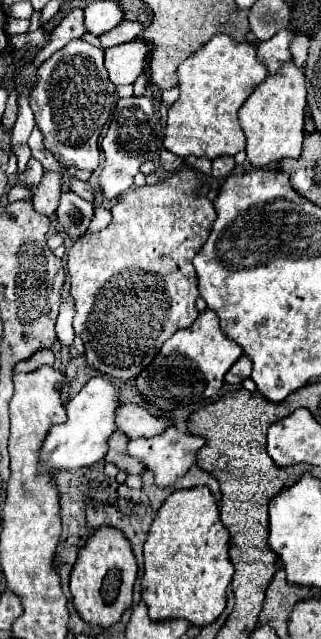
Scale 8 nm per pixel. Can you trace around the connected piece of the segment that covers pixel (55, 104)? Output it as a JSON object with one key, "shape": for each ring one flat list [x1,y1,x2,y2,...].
{"shape":[[82,39,70,41,62,51,56,51,48,61,38,67,36,83,30,91,30,107,36,117,36,125,44,135,44,147,64,165,76,169,94,171,100,163,98,137,104,125,110,121,110,113,116,107,116,87,110,83,104,67,104,49,94,47]]}

